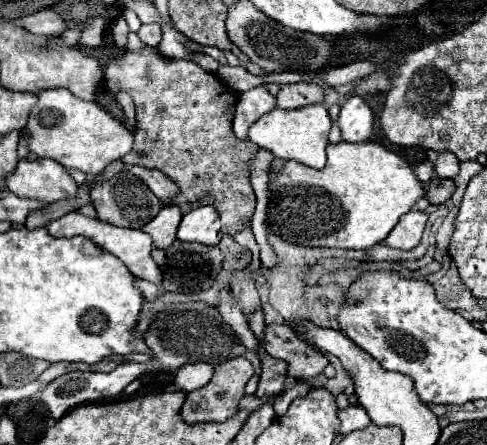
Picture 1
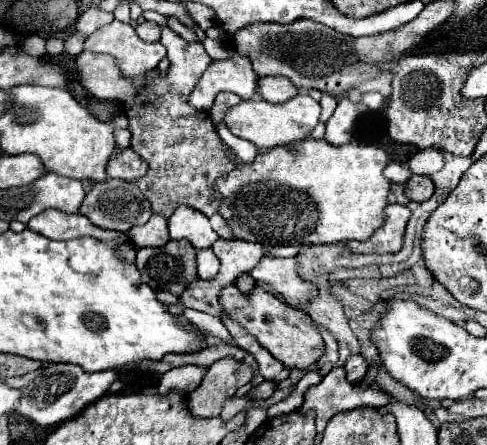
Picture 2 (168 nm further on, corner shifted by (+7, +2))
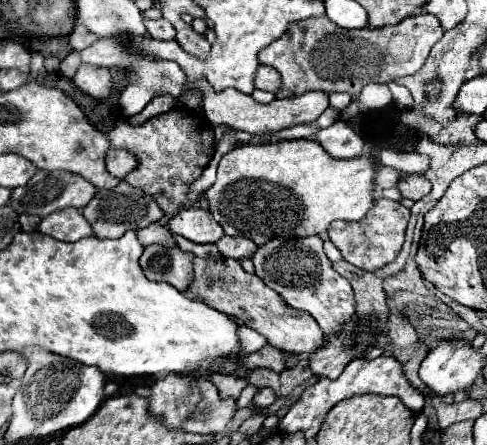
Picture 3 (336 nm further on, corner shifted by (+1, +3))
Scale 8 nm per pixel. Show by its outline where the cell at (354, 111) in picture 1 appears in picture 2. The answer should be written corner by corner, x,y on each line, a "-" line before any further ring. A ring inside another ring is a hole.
346,96
340,98
334,114
326,122
326,136
324,136
324,140
334,144
334,146
350,142
356,118
358,118
358,104
354,104

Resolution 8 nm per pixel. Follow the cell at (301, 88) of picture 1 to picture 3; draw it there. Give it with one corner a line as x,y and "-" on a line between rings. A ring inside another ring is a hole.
260,65
260,67
256,69
254,85
256,85
256,89
276,93
276,91
278,91
278,87
280,87
280,73
278,73
274,67

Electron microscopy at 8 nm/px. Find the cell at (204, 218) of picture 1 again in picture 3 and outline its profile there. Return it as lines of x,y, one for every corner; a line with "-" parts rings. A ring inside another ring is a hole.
192,207
174,215
168,221
168,229
194,243
216,243
224,235
222,227
214,221
212,213
200,207

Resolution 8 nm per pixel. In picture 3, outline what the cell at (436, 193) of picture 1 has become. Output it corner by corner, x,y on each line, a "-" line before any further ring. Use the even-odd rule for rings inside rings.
406,173
400,175
400,185
396,185
396,187
400,189
402,197
408,197
412,201
422,199
432,189
430,181
424,175
406,175

